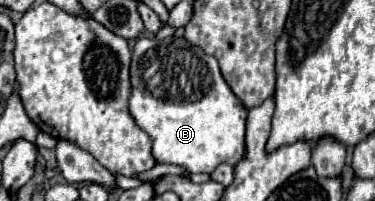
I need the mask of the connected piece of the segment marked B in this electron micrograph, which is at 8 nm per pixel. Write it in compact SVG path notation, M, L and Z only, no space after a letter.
M139 38L133 50L133 62L131 62L131 100L129 100L129 110L131 116L135 118L135 122L151 136L153 140L153 156L159 164L177 164L181 168L185 168L187 172L195 174L195 172L213 172L221 162L235 166L237 162L243 160L245 156L245 118L247 118L247 108L243 106L243 102L231 92L231 88L227 86L227 82L223 80L217 60L209 54L205 54L201 48L191 46L185 38L165 38L165 40L155 40L155 38Z

